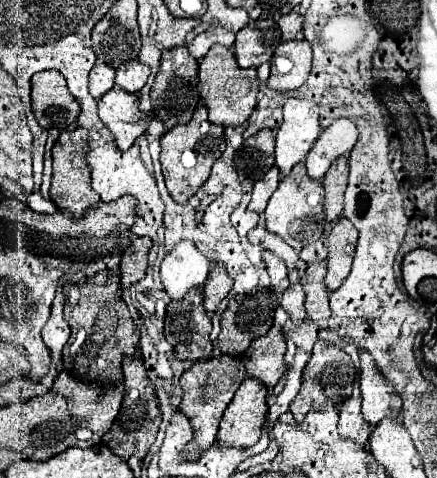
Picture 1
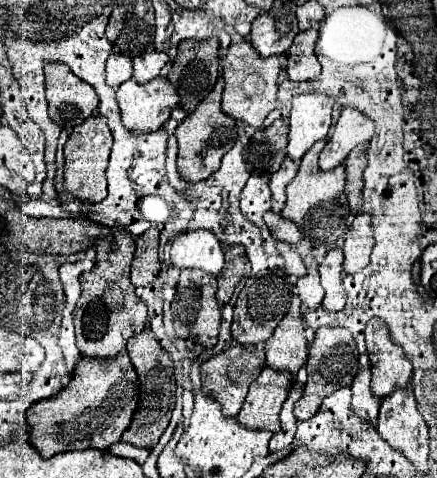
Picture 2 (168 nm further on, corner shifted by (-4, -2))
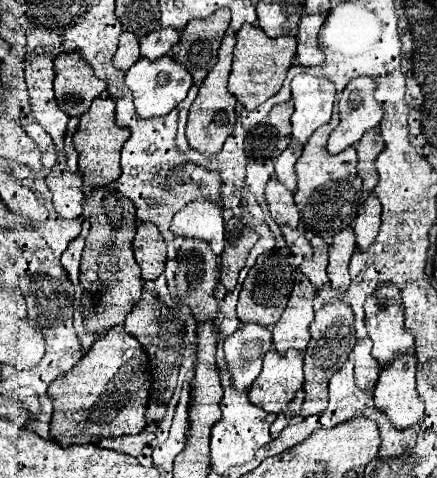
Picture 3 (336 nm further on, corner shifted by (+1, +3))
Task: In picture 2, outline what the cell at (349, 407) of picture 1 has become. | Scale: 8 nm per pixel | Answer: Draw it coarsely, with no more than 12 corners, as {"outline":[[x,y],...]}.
{"outline":[[371,370],[351,384],[353,412],[377,422],[379,398],[371,390]]}

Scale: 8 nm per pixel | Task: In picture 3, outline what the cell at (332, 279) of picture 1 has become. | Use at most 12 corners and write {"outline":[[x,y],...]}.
{"outline":[[370,195],[358,209],[352,231],[356,249],[370,247],[380,227],[380,201]]}

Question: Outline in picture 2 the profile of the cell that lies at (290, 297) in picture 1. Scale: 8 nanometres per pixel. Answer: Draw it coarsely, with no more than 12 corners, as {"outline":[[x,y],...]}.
{"outline":[[317,262],[297,280],[305,308],[319,308],[325,290],[319,282]]}

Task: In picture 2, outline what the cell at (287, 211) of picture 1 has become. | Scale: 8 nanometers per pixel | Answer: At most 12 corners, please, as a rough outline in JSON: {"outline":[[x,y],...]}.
{"outline":[[303,156],[281,212],[317,246],[349,228],[345,164],[317,164]]}

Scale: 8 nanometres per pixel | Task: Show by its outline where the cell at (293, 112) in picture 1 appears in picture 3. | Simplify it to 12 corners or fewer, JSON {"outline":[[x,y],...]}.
{"outline":[[308,73],[292,87],[292,139],[330,121],[334,83]]}

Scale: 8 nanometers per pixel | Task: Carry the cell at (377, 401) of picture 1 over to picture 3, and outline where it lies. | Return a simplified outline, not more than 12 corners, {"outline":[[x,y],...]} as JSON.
{"outline":[[382,285],[366,303],[372,357],[388,365],[414,347],[400,293]]}

